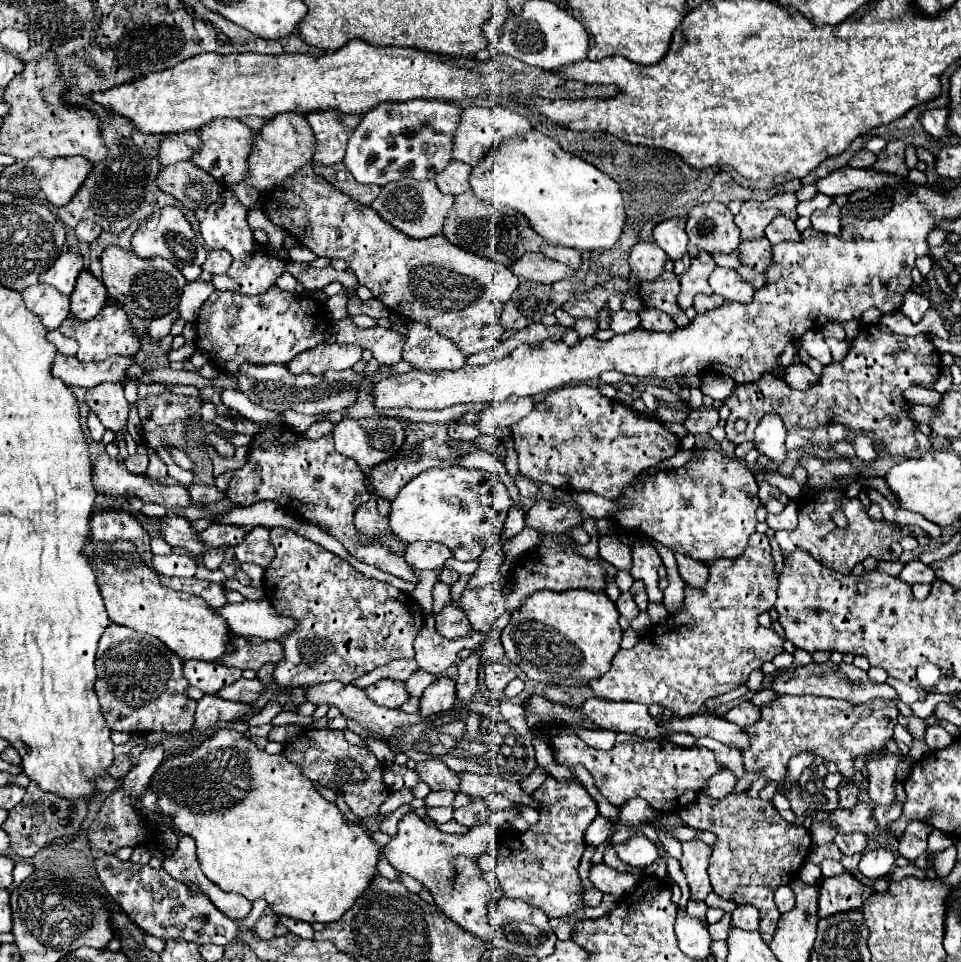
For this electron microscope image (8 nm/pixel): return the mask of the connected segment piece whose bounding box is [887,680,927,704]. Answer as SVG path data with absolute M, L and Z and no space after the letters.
M887 680L893 688L897 688L899 692L899 698L905 702L905 704L913 704L917 700L925 700L927 698L927 692L923 688L915 688L915 686L909 686L901 680Z

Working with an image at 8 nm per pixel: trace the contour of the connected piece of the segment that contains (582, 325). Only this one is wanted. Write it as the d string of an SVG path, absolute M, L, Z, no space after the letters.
M587 318L576 320L572 330L577 332L580 339L583 339L592 336L597 331L597 322Z

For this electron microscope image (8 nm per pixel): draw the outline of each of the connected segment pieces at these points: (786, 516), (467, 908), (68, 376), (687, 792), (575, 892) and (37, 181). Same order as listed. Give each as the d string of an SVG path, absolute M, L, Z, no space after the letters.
M789 500L789 504L779 514L767 516L767 526L773 530L793 530L797 526L797 502Z
M409 812L399 820L399 830L383 848L383 854L399 872L423 882L445 916L457 922L463 930L479 936L485 942L491 942L493 926L489 924L487 900L493 890L485 880L481 880L481 870L477 868L475 860L489 848L493 838L495 828L489 822L473 826L463 836L455 836L441 832L437 826L421 820L415 812Z
M57 352L55 364L53 364L53 376L61 378L67 386L81 386L91 388L103 382L113 384L125 384L127 380L127 368L135 366L135 358L125 356L111 356L103 362L79 362L77 358L67 358Z
M551 728L549 742L555 748L555 760L559 764L583 764L595 778L599 792L617 808L625 804L629 798L641 796L657 812L677 812L697 798L699 790L705 788L705 784L709 782L709 776L723 770L713 750L703 746L681 748L665 738L627 744L617 742L609 752L601 752L591 748L577 736L567 734L565 730Z
M553 776L531 794L541 804L537 808L539 822L525 832L501 834L493 846L497 848L495 874L501 882L503 896L519 898L533 908L543 910L549 919L559 919L583 910L583 884L579 878L579 862L585 852L585 828L599 814L597 804L577 782L559 782Z
M71 156L71 158L31 158L31 160L19 160L11 166L7 166L1 174L1 190L7 190L11 194L23 196L23 198L35 198L51 202L53 206L65 206L69 200L77 194L81 184L85 182L85 176L93 170L93 164L85 160L85 156Z

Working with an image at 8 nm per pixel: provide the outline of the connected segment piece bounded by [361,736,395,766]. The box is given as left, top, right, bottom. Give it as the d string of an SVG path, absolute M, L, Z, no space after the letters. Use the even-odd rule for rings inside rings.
M361 736L361 738L367 742L367 748L375 754L375 758L377 758L381 764L385 764L385 766L393 764L393 760L395 760L395 752L393 752L383 740L373 738L373 736Z

